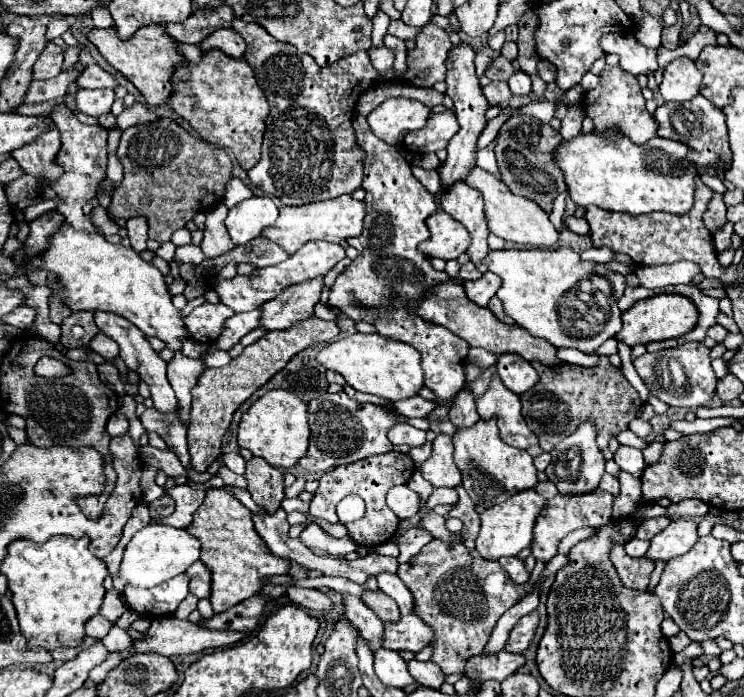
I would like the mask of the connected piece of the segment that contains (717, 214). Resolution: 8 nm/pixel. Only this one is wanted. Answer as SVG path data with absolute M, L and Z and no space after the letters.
M714 194L714 198L708 204L708 210L704 212L704 226L710 234L720 230L726 224L726 204L722 200L722 194Z

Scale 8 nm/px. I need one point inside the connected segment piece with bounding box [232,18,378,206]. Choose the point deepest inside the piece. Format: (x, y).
(309, 153)

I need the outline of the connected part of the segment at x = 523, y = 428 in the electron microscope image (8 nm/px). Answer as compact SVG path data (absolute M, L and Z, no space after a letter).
M498 376L492 378L488 392L476 398L480 418L496 416L500 438L516 448L530 448L538 444L534 432L526 426L526 420L520 414L520 400L514 392L510 392Z

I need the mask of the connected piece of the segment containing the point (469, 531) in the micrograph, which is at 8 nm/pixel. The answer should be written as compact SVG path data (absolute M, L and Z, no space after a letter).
M459 484L455 489L458 493L459 500L456 508L450 512L450 517L459 518L464 522L464 528L460 532L462 538L472 538L474 540L478 536L478 528L480 528L478 512L474 510L474 504L472 504L472 500L462 484Z

